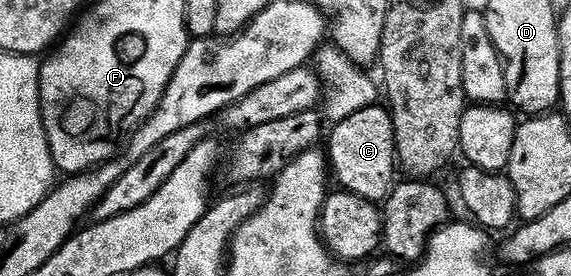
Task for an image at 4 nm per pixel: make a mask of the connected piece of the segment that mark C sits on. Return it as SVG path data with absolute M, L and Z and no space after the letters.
M381 103L364 106L349 114L348 118L336 121L328 132L324 151L328 157L328 168L338 179L339 189L356 194L365 200L381 202L396 183L396 153L394 151L394 127L389 107Z

